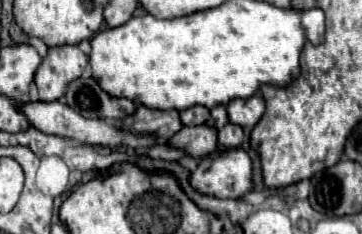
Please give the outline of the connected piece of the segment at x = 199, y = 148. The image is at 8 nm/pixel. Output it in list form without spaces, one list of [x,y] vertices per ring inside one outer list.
[[[207,125],[183,127],[167,141],[167,145],[185,151],[193,159],[203,159],[203,155],[209,155],[217,149],[217,131]]]

